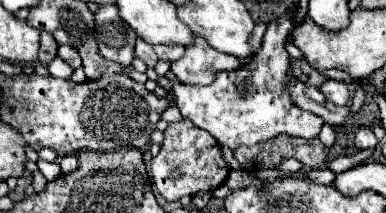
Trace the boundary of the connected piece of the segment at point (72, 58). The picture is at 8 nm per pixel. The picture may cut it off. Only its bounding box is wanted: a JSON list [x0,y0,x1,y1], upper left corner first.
[59,46,81,70]

